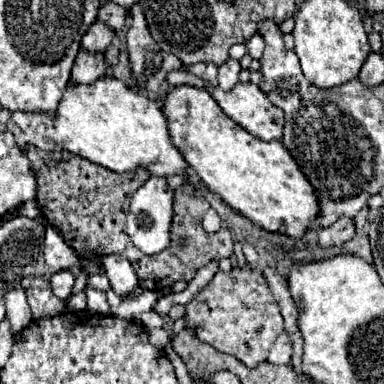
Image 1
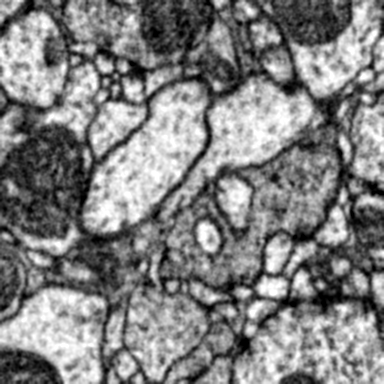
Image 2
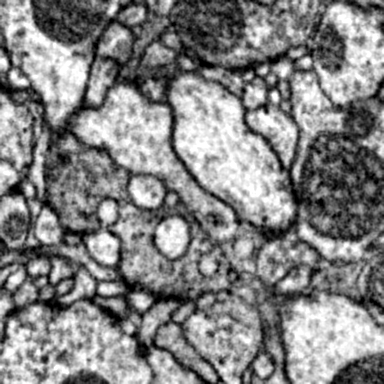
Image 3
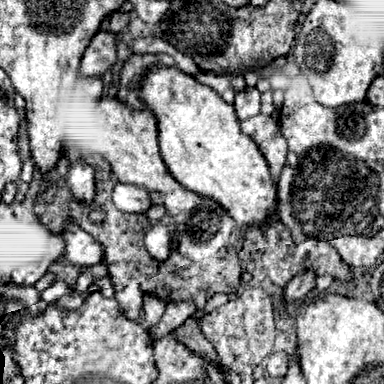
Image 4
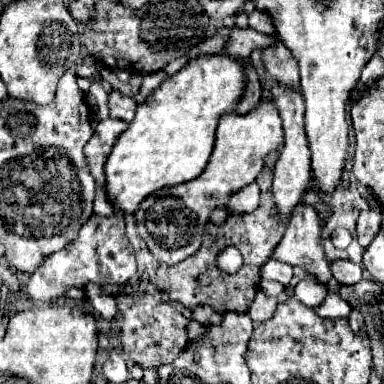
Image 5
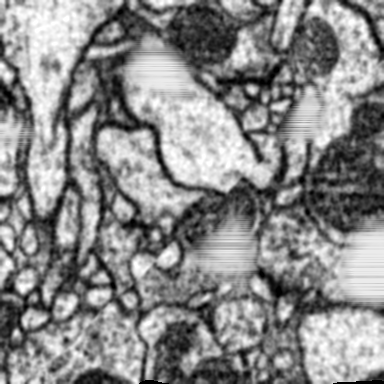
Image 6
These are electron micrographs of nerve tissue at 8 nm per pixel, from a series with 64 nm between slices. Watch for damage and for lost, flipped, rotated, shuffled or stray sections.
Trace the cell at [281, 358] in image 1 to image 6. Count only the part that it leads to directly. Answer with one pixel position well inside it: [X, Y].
[284, 361]

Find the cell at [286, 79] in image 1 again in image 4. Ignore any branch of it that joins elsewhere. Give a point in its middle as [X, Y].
[343, 184]

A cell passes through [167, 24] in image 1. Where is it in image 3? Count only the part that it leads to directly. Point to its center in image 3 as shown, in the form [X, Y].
[224, 31]

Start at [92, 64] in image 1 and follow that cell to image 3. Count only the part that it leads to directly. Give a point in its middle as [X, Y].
[104, 73]

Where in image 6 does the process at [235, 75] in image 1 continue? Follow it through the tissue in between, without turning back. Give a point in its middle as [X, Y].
[257, 119]

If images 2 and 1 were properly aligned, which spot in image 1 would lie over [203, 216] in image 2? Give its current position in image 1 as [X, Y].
[184, 218]

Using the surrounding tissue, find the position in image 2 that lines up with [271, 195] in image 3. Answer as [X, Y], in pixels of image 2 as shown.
[112, 195]

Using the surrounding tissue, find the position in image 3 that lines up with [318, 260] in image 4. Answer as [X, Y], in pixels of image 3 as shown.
[307, 264]

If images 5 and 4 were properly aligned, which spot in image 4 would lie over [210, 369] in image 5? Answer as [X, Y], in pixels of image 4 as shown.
[184, 365]

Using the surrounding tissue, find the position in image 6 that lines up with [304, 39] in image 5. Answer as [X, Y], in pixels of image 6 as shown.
[69, 47]

